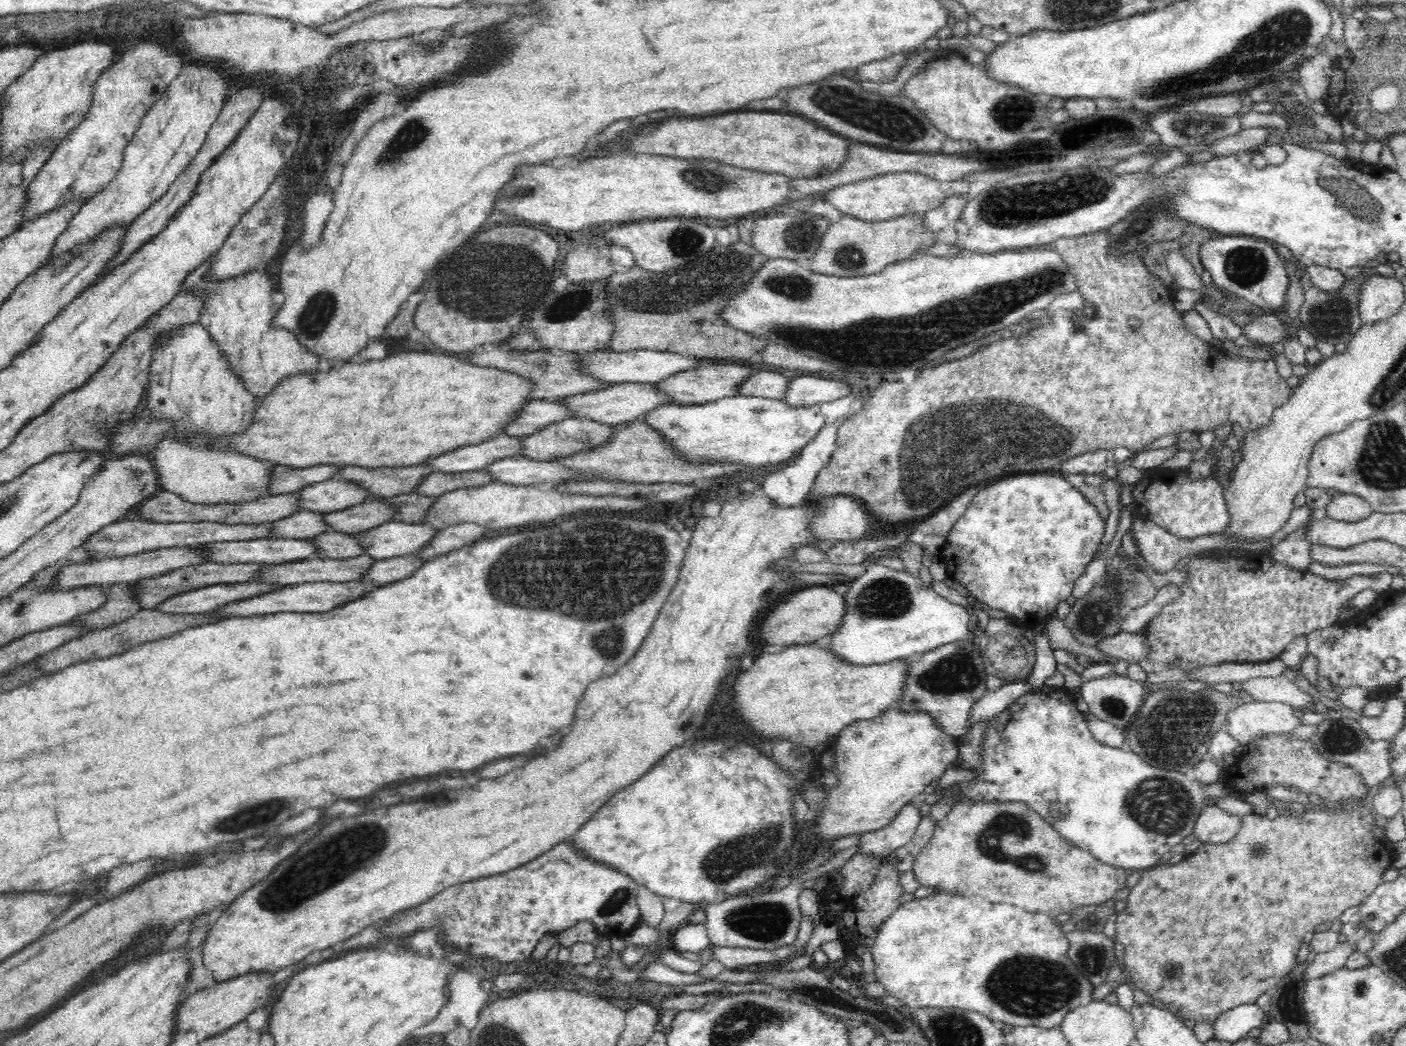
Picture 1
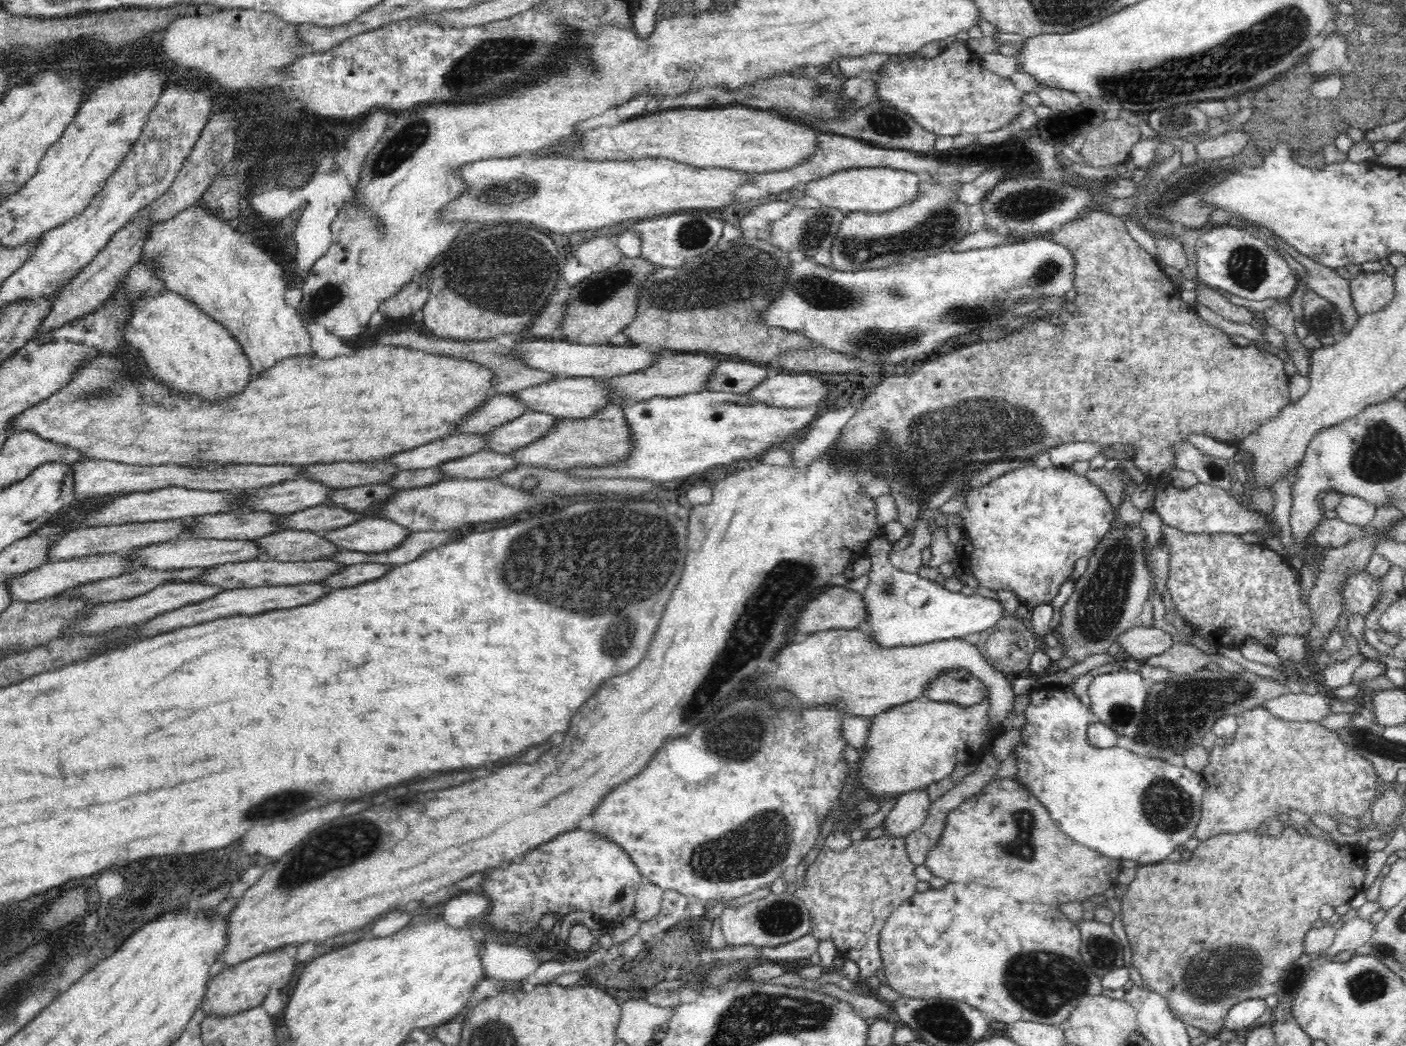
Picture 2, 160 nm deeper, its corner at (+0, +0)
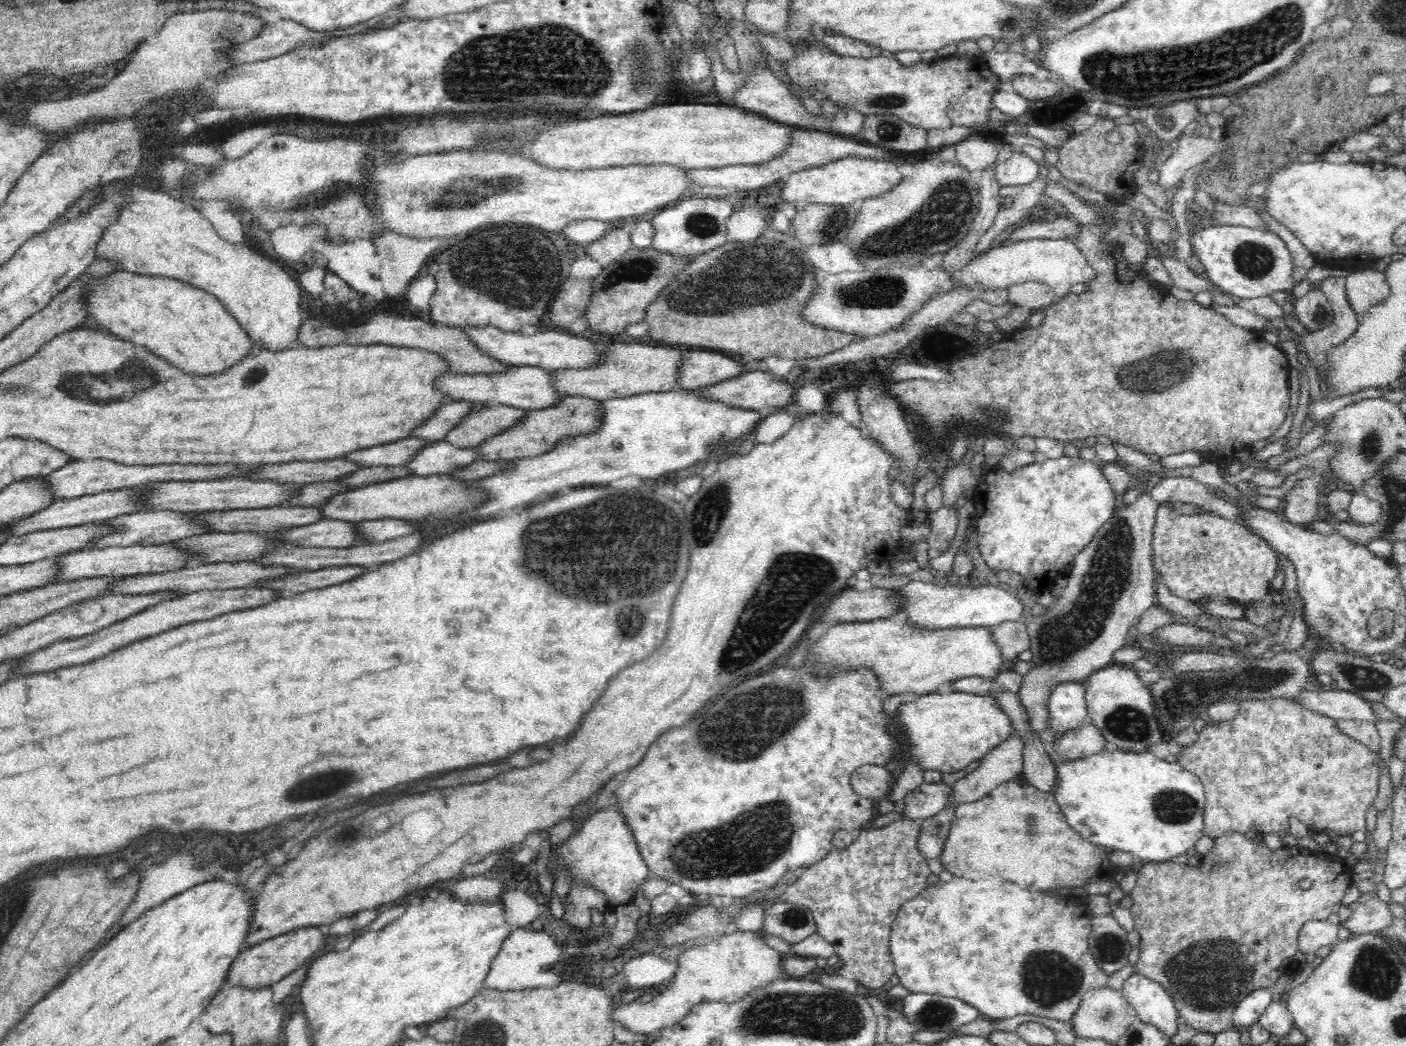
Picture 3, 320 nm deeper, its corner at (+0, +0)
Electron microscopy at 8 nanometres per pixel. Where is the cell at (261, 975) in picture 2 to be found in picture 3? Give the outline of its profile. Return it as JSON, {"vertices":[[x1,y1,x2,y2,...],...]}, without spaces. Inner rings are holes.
{"vertices":[[304,927,255,944,254,947,243,948,233,960,232,966,228,968,228,977,222,989,242,986,248,987,248,990,255,990,256,987,271,986,304,966,312,954,316,954,320,948,324,948,327,937,322,933,320,927]]}

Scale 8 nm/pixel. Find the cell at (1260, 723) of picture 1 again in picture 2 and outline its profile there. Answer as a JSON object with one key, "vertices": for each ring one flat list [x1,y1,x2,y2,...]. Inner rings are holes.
{"vertices":[[1321,689,1319,693,1286,693,1268,700,1262,708,1287,722,1317,722,1333,714,1333,693]]}

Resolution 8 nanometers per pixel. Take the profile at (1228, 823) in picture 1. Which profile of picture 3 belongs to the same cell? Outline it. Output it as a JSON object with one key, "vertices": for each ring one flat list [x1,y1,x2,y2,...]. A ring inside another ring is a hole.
{"vertices":[[1272,697,1266,700,1246,700,1246,702,1240,703,1240,711,1236,718,1224,723,1212,722,1206,728,1202,728,1198,732,1198,740,1190,746,1182,747,1176,758,1177,764,1198,776,1200,783,1203,784,1206,802,1204,807,1204,835,1212,838,1223,836,1229,832,1239,832,1245,835,1250,830,1258,834,1270,834,1270,832,1281,835,1288,834,1290,828,1288,818,1298,818,1312,833,1358,832,1358,830,1364,830,1366,827,1366,812,1368,812,1370,804,1374,802,1379,789,1378,755,1358,740,1343,734,1334,718,1303,708,1303,705,1296,697,1288,697,1287,699]]}

